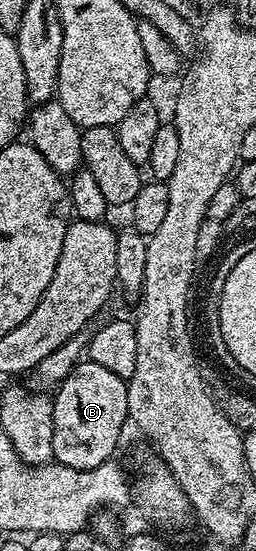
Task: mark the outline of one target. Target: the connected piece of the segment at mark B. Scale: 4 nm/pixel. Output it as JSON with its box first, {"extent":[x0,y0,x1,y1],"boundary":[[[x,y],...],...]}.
{"extent":[51,360,128,470],"boundary":[[[81,360],[51,399],[53,406],[53,459],[64,466],[89,470],[109,461],[120,442],[128,417],[128,384],[114,372]]]}

